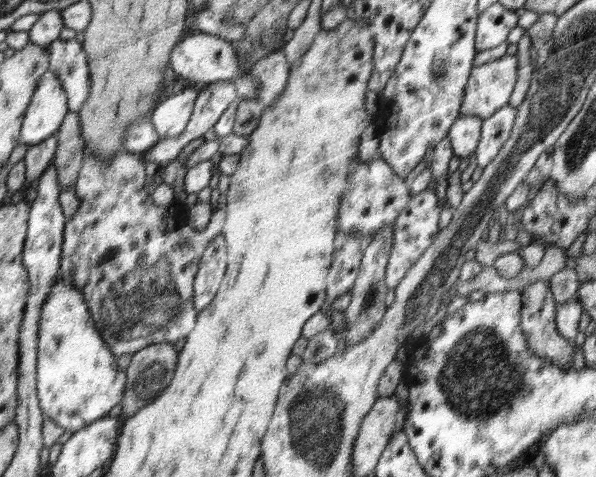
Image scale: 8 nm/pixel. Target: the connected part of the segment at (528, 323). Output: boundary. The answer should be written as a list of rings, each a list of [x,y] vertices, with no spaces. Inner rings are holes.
[[[549,280],[529,282],[520,292],[524,301],[521,328],[525,330],[526,337],[529,338],[530,350],[533,350],[534,354],[538,354],[538,357],[554,362],[554,365],[562,365],[562,369],[566,368],[566,365],[573,362],[574,346],[568,342],[568,339],[560,336],[556,329],[557,304],[554,302]]]

